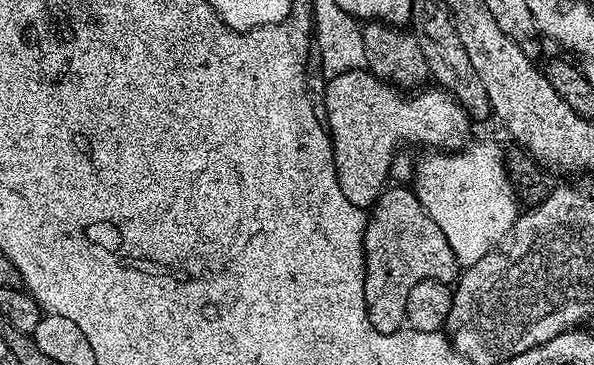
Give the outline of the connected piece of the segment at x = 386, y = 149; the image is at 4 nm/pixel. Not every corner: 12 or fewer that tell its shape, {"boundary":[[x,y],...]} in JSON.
{"boundary":[[367,69],[327,80],[336,180],[368,209],[400,143],[451,153],[470,116],[443,89]]}

